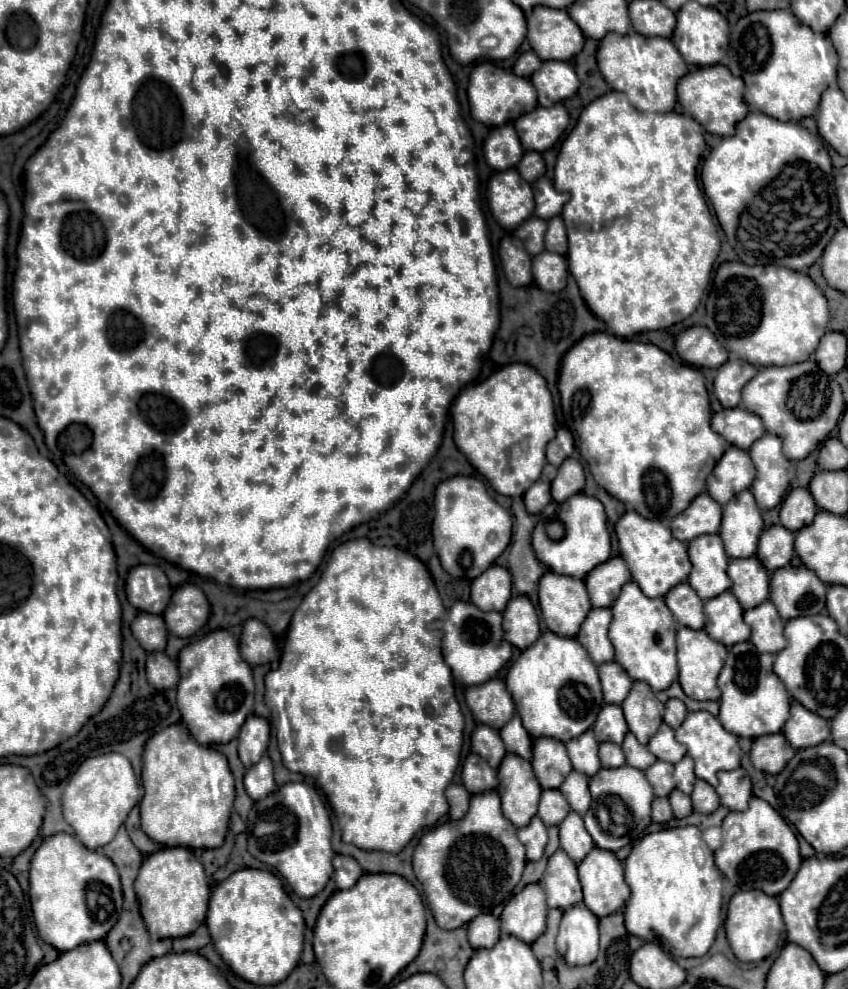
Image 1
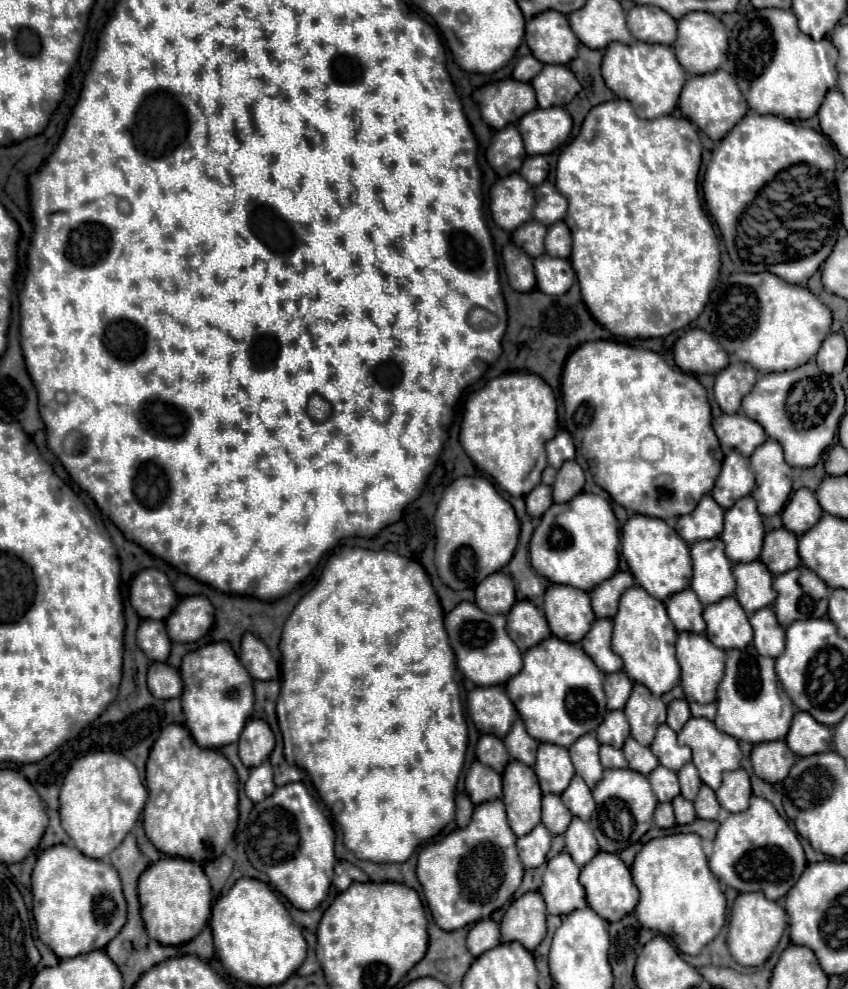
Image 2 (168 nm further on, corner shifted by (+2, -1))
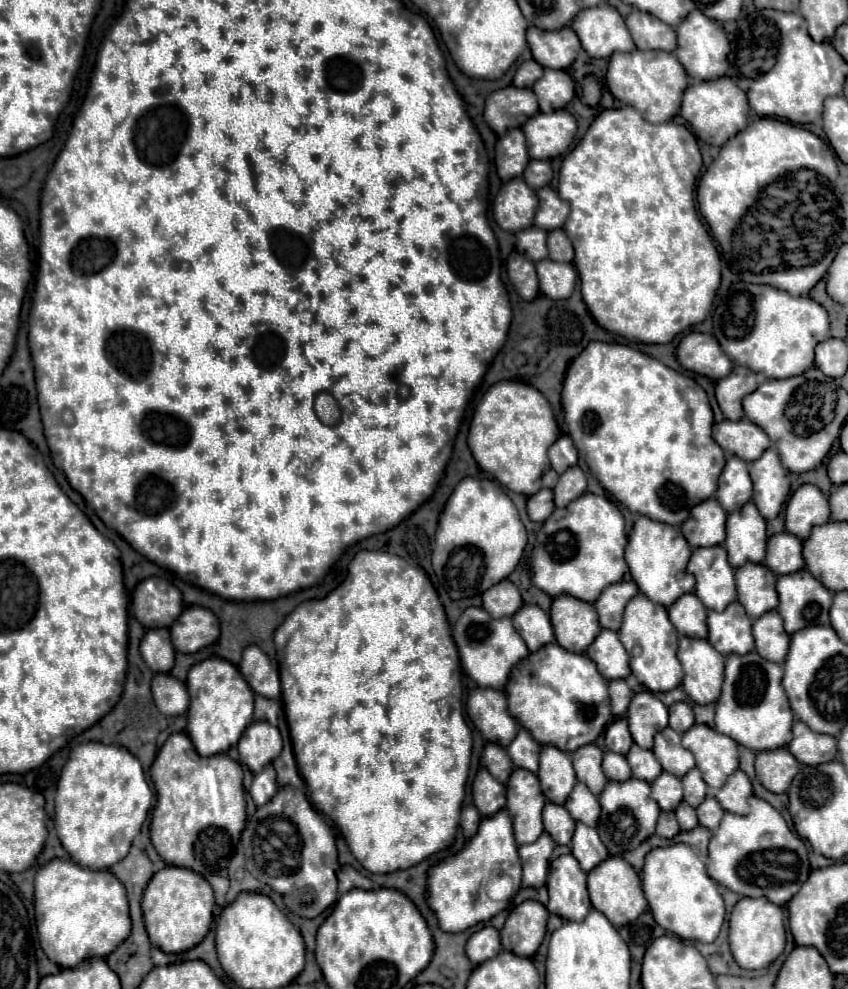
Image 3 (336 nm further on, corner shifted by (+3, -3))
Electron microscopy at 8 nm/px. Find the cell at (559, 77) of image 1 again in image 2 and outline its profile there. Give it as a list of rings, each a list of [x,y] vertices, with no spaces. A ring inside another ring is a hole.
[[[548,64],[532,80],[532,86],[536,90],[540,108],[564,106],[582,88],[580,82],[576,80],[576,76],[572,74],[572,70],[568,66],[548,66]]]

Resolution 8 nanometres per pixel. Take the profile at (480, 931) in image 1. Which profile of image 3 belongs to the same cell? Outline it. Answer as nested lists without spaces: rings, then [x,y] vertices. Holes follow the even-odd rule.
[[[485,926],[479,932],[475,932],[465,946],[465,952],[473,966],[479,966],[485,960],[495,958],[501,952],[501,938],[499,932],[493,926]]]

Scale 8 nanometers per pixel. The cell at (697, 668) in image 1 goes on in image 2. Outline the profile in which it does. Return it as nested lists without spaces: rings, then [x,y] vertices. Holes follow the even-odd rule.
[[[680,632],[678,642],[676,642],[676,658],[682,670],[680,684],[686,694],[686,700],[694,700],[700,704],[708,704],[716,700],[716,686],[720,684],[724,676],[724,660],[726,652],[716,648],[704,634],[694,634],[694,632]]]

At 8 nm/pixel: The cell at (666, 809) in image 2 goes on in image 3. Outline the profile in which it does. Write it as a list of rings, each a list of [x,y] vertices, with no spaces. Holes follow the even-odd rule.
[[[661,812],[655,834],[661,838],[673,838],[675,834],[679,834],[679,824],[673,812]]]

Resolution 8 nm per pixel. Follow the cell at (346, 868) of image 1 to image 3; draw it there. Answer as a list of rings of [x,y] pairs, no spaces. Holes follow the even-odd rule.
[[[341,866],[341,870],[337,872],[337,880],[339,880],[339,892],[347,892],[351,888],[361,888],[361,890],[371,890],[373,882],[359,874],[353,866]]]

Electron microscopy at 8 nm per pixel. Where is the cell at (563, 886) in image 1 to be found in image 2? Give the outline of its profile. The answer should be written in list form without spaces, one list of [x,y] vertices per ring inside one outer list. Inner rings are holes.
[[[566,852],[554,856],[544,872],[540,894],[550,914],[568,914],[576,908],[586,908],[584,886],[578,882],[580,868]]]

